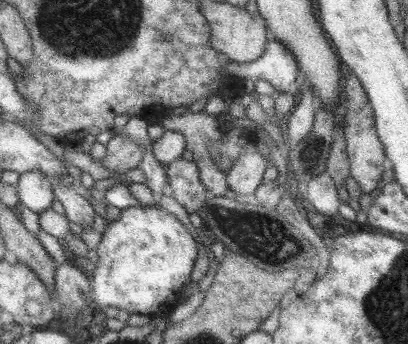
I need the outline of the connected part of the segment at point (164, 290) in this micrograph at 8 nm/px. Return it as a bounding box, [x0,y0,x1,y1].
[89,204,197,317]

